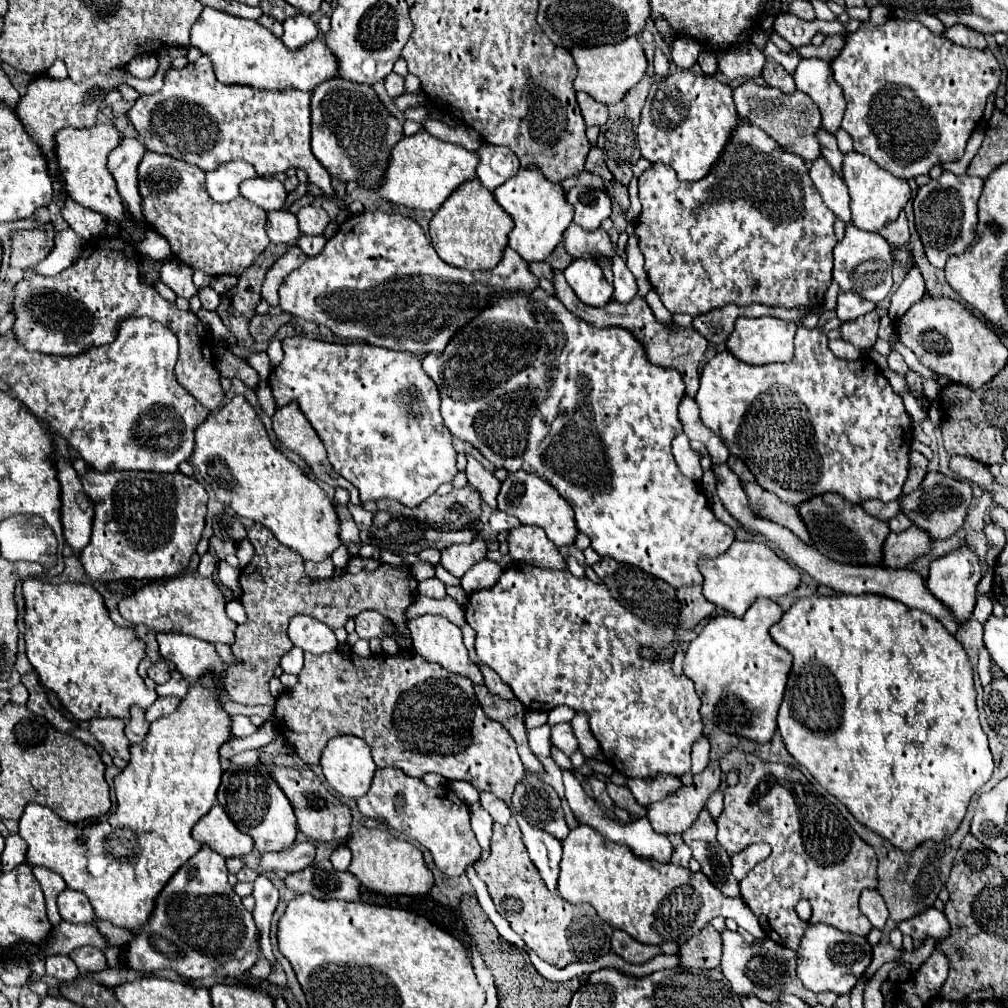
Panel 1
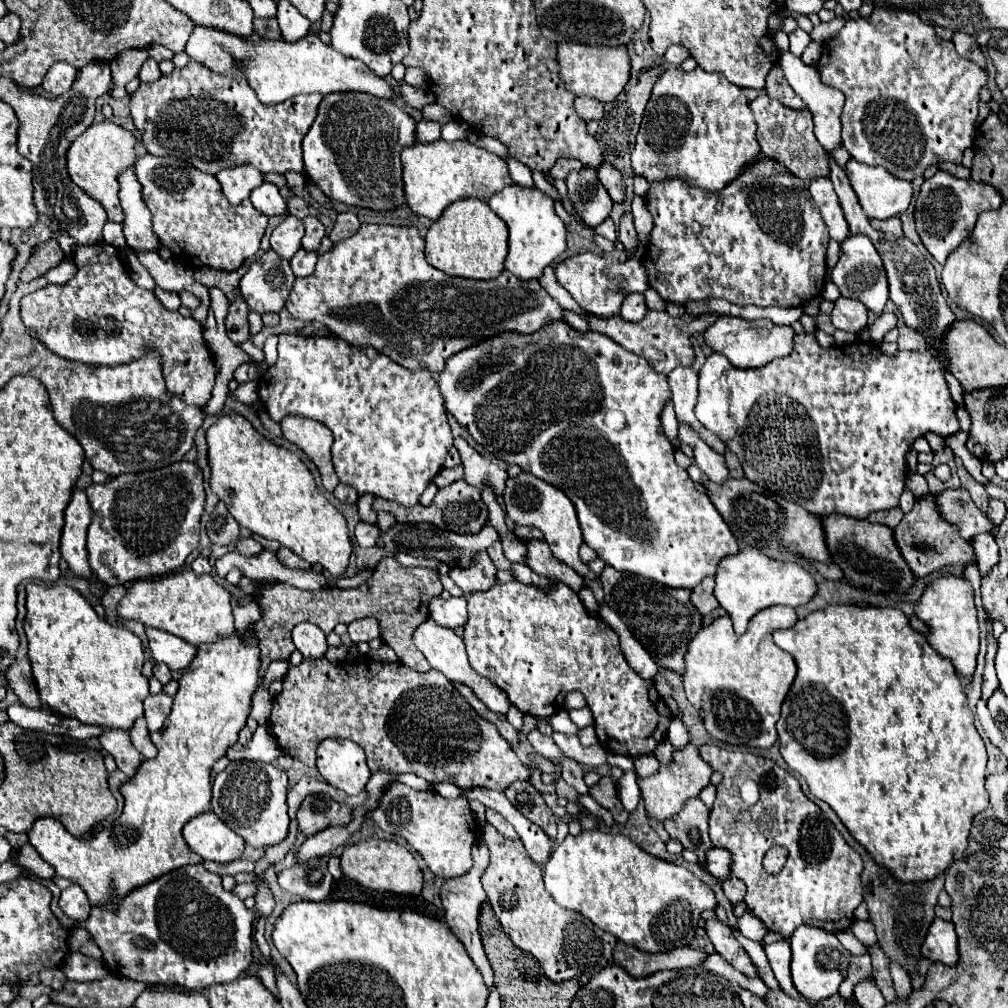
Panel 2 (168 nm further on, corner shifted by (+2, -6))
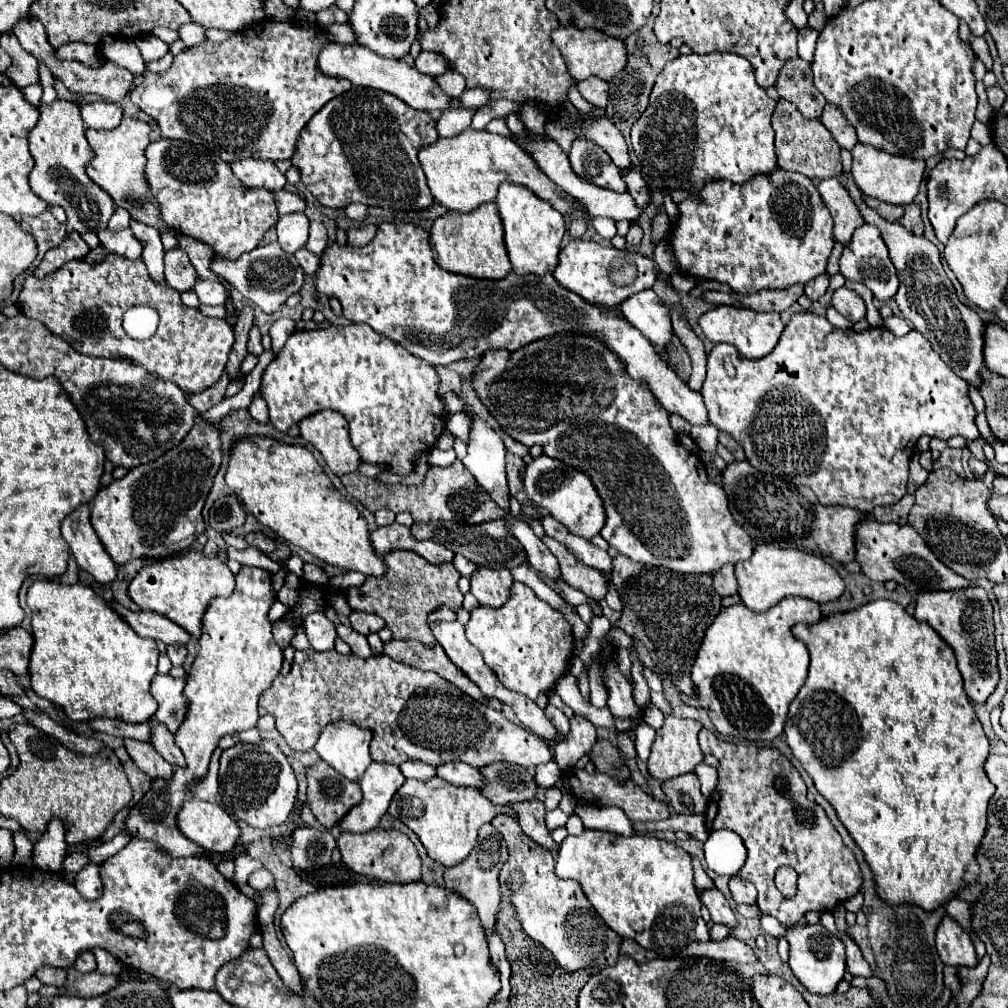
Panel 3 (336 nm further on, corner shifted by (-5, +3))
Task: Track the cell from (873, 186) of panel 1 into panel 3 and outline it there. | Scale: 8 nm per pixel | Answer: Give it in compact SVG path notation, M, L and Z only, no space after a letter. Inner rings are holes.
M857 143L851 153L853 153L851 175L853 175L855 183L857 183L857 187L863 191L863 195L875 197L879 201L893 203L893 205L909 205L909 203L913 203L913 199L915 199L915 195L919 191L919 183L923 179L925 161L889 155L889 153L881 151L881 149L875 149L871 145L861 145L861 143Z

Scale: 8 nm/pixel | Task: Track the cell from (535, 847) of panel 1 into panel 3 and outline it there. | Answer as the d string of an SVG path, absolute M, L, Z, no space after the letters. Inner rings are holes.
M445 763L437 767L437 775L445 781L451 781L453 785L461 787L473 787L473 789L483 789L487 785L487 779L483 773L467 763Z

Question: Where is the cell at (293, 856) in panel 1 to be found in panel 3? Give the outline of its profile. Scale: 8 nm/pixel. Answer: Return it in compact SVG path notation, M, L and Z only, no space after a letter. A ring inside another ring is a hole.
M371 763L363 779L359 781L363 799L355 805L339 823L341 831L351 833L365 833L379 825L379 819L385 815L391 797L403 785L405 777L397 765L385 763Z

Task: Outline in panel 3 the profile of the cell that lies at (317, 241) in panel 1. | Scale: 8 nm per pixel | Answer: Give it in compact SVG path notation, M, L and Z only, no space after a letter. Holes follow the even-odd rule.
M299 249L299 251L295 253L295 257L297 257L299 265L303 267L305 275L311 275L311 273L315 273L315 269L319 267L319 257L317 257L315 253L311 253L309 249Z

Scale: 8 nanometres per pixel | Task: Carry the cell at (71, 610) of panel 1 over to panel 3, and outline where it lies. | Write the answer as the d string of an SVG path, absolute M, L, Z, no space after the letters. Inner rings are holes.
M35 581L27 593L27 605L33 611L33 651L31 685L39 697L45 697L65 709L73 721L93 717L111 717L127 723L145 723L157 711L157 701L149 693L149 683L157 673L157 645L153 639L139 637L113 607L87 585L65 585L57 581Z

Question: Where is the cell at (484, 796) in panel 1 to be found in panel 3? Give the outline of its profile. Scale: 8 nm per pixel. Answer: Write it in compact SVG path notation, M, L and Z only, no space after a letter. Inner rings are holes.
M533 799L527 803L511 803L509 807L515 811L517 823L527 837L531 837L535 843L539 843L541 847L553 853L557 851L557 845L553 843L549 829L545 825L545 813L547 813L545 805L539 799Z

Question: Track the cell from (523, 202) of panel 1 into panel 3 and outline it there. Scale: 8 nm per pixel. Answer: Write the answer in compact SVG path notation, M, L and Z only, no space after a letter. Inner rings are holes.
M503 183L499 187L495 203L503 219L505 245L507 245L509 259L513 263L513 271L519 275L553 273L557 265L557 255L561 251L561 239L567 231L565 217L557 209L553 209L551 203L535 197L535 193L531 193L531 189L523 185Z

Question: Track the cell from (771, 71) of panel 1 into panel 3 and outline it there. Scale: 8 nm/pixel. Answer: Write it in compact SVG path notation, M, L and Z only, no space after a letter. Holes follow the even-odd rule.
M793 57L787 61L787 65L783 65L775 81L775 89L783 99L791 101L803 113L803 117L819 119L827 103L813 85L811 65L801 57Z

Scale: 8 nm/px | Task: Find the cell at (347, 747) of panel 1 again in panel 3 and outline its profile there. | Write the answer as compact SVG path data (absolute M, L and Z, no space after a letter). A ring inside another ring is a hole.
M329 723L315 745L315 751L335 771L349 781L359 781L365 769L371 765L369 755L371 731L361 729L353 723Z

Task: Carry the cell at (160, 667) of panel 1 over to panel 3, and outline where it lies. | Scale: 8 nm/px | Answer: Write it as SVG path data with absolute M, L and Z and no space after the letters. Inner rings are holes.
M169 645L169 647L167 647L167 657L171 659L173 667L183 665L185 655L187 655L187 649L185 649L185 647L179 647L179 645Z

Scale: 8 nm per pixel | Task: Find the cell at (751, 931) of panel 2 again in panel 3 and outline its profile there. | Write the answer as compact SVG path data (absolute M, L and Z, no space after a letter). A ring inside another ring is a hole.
M768 914L760 916L761 928L769 935L776 938L785 937L791 945L789 951L789 967L793 975L801 981L801 985L815 995L831 995L837 987L837 983L843 979L843 973L847 971L847 961L845 961L845 943L829 933L823 925L799 925L793 929L785 928L775 917Z

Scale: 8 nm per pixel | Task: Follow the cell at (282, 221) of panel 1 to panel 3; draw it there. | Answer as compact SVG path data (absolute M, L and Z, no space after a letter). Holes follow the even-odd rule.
M289 213L281 215L277 221L277 235L279 245L287 253L295 253L305 247L309 237L309 219L305 213Z

